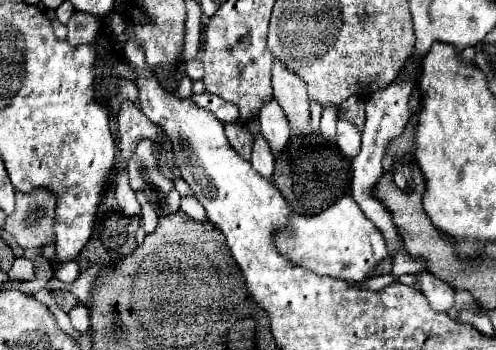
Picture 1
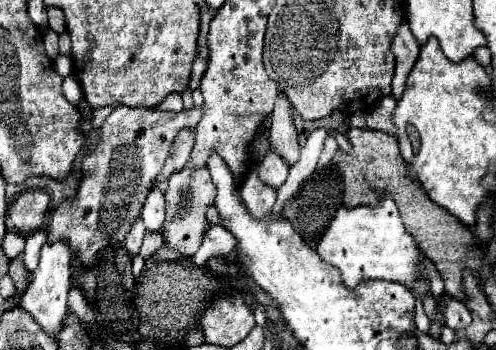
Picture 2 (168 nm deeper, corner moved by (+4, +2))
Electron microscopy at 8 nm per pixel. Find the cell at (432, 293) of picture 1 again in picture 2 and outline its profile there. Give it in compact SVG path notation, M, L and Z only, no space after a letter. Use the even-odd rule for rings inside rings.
M442 294L438 298L440 306L444 308L444 318L446 318L446 326L458 330L458 328L466 328L470 322L472 322L472 314L470 310L466 308L464 302L456 300L456 298L450 298L448 294Z

